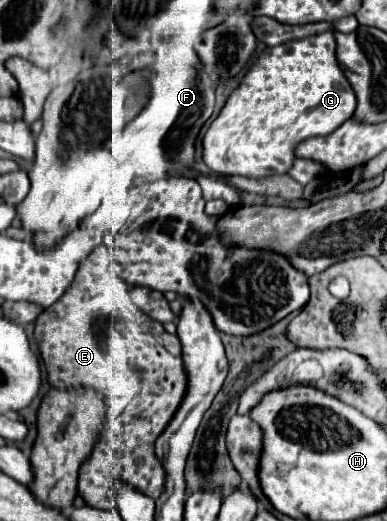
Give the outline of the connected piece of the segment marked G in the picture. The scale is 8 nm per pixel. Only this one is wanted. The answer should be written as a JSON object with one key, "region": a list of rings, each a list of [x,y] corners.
{"region":[[[332,32],[266,48],[256,64],[242,78],[240,86],[230,94],[222,112],[204,134],[204,162],[212,172],[224,176],[240,174],[250,178],[264,178],[272,174],[286,174],[296,160],[296,148],[300,142],[312,136],[332,134],[354,114],[354,108],[356,96],[336,62],[336,40]]]}

